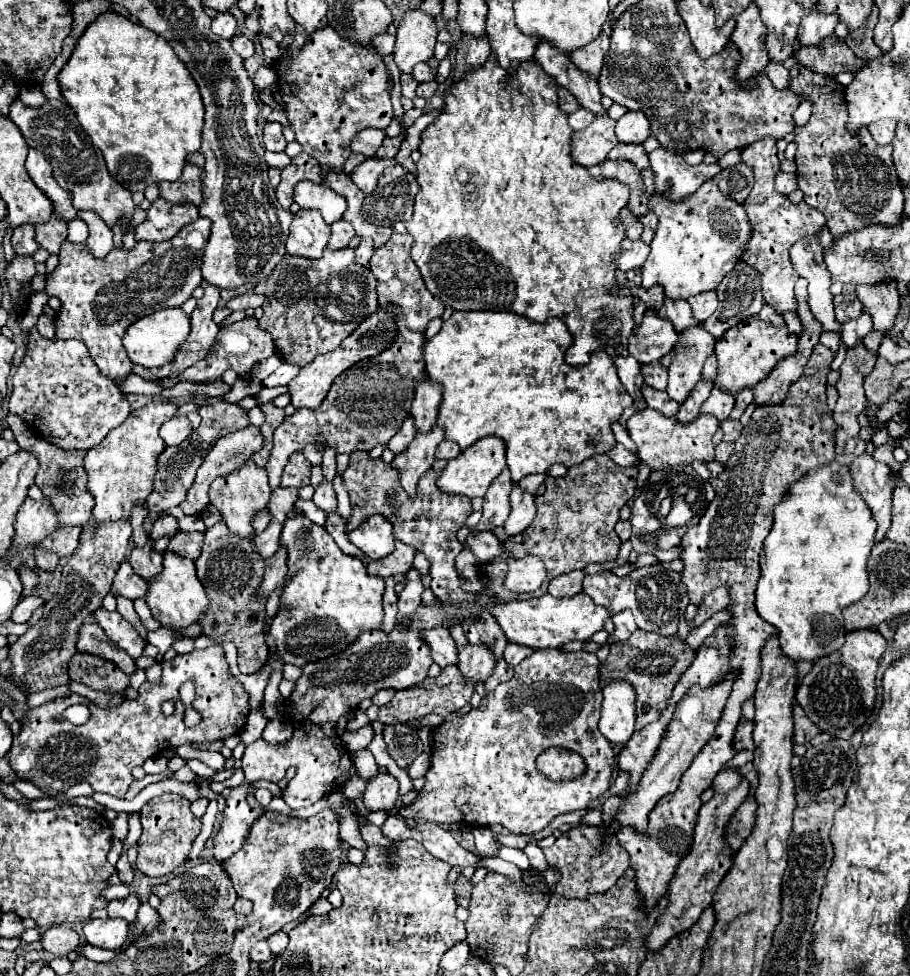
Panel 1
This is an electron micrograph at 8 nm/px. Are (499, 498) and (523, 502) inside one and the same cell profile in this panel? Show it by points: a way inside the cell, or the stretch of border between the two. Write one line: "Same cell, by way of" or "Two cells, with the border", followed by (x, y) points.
Two cells, with the border (503, 526), (505, 524), (505, 521), (507, 520), (507, 517), (509, 517), (509, 495), (514, 484)

